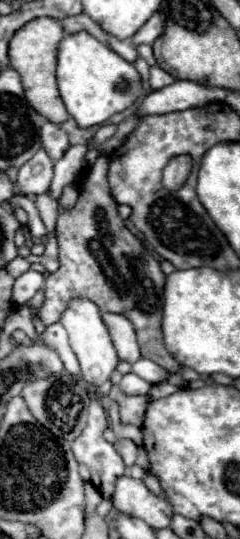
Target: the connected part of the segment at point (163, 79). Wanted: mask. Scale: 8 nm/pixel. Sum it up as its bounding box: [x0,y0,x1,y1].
[149,66,175,90]

